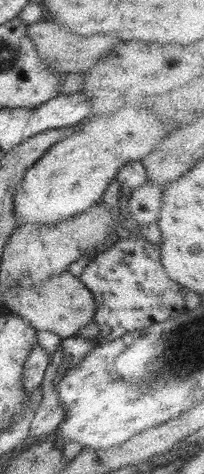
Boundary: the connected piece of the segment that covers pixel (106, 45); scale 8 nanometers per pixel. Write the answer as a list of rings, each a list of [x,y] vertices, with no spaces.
[[[49,18],[43,22],[28,25],[27,36],[34,43],[40,60],[51,66],[52,70],[62,73],[73,72],[85,74],[100,60],[101,56],[108,54],[108,50],[112,46],[116,46],[116,42],[118,42],[112,36],[90,36],[90,38],[86,38],[86,36],[70,33],[68,29]]]

